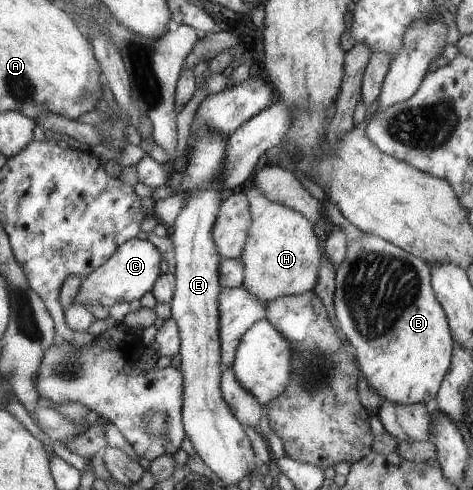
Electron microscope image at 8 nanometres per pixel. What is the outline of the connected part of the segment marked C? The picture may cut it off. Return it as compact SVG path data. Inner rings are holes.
M136 237L128 240L113 253L113 256L104 265L93 270L89 276L82 278L73 304L85 304L90 309L97 304L111 308L119 302L130 303L140 300L144 294L151 292L157 278L160 278L159 264L161 264L161 254L150 241L139 240Z

